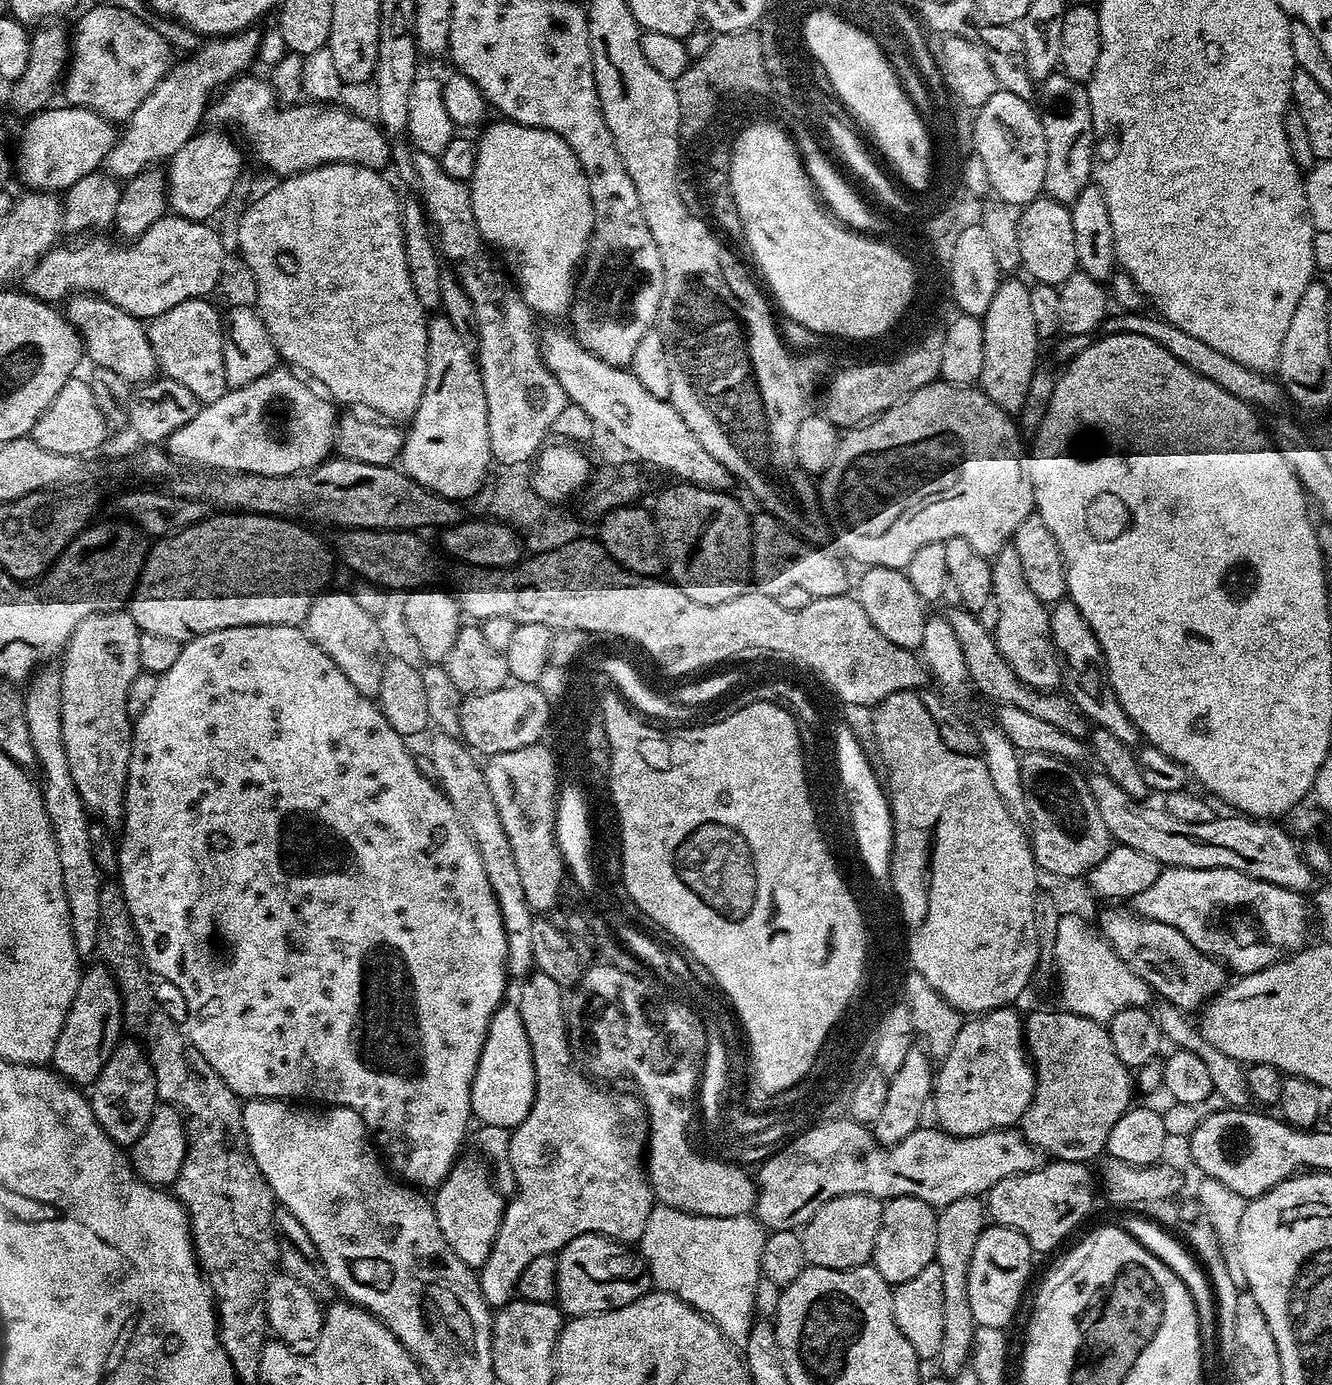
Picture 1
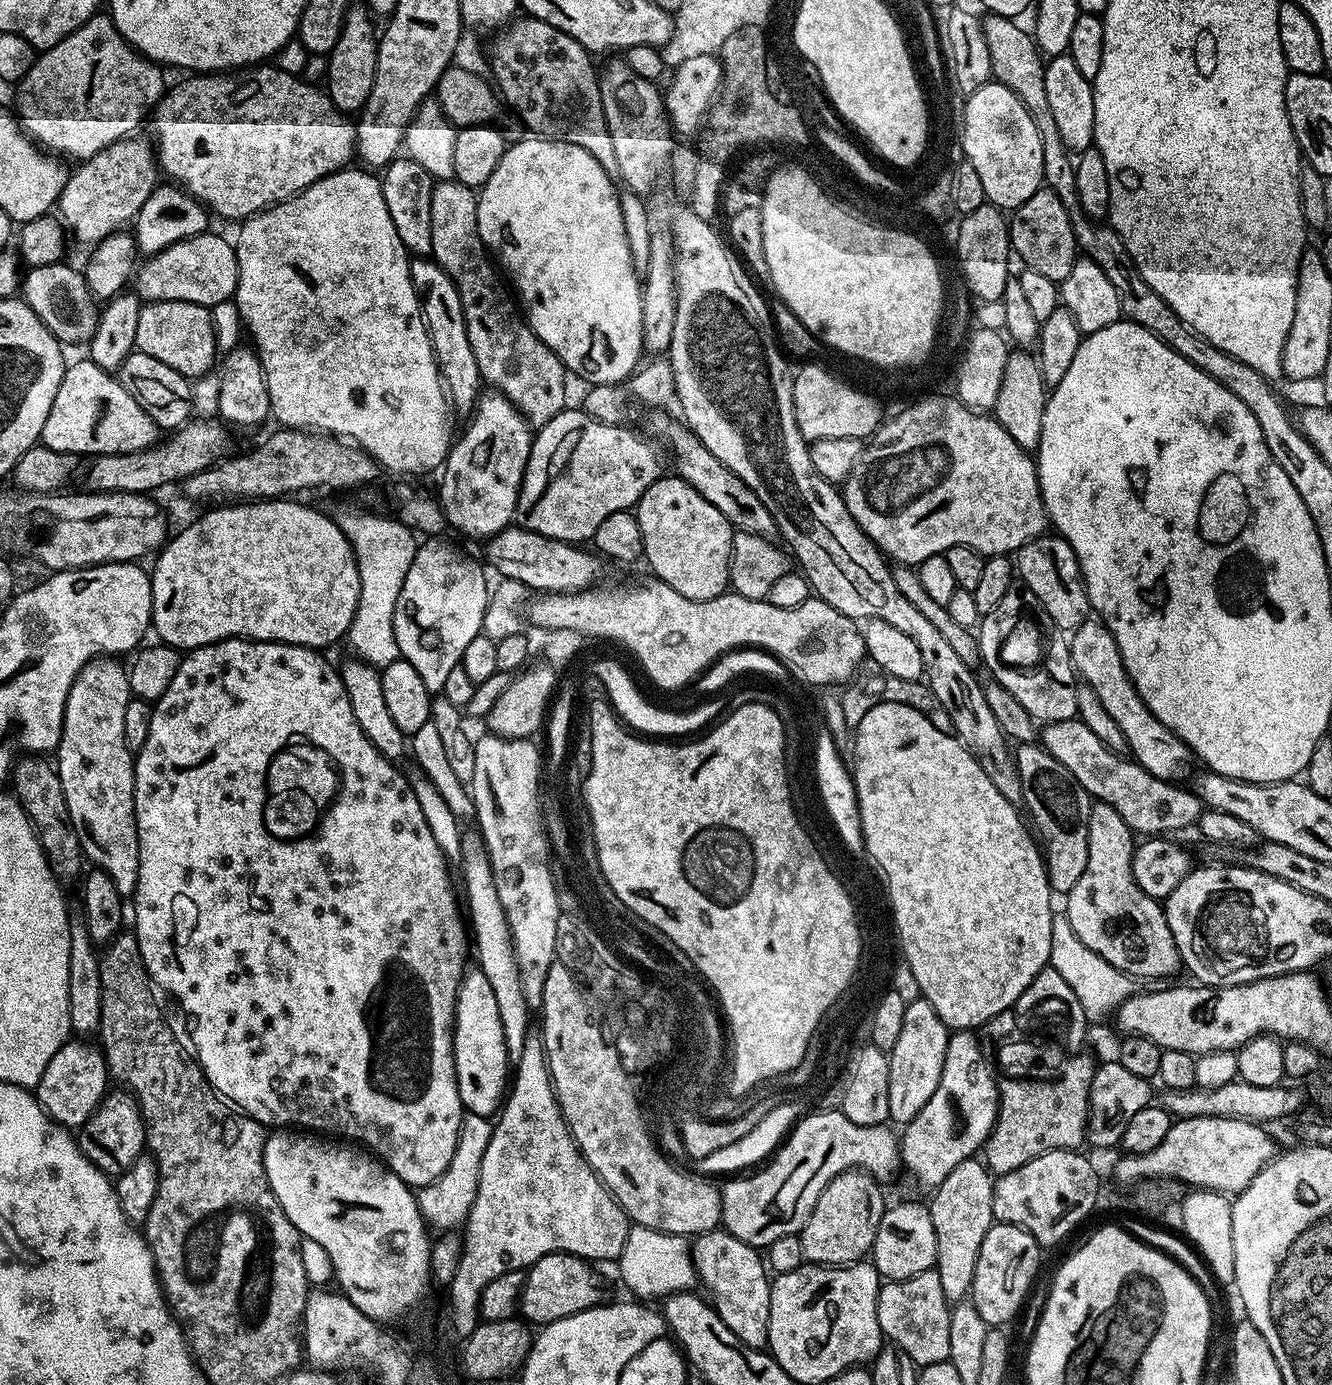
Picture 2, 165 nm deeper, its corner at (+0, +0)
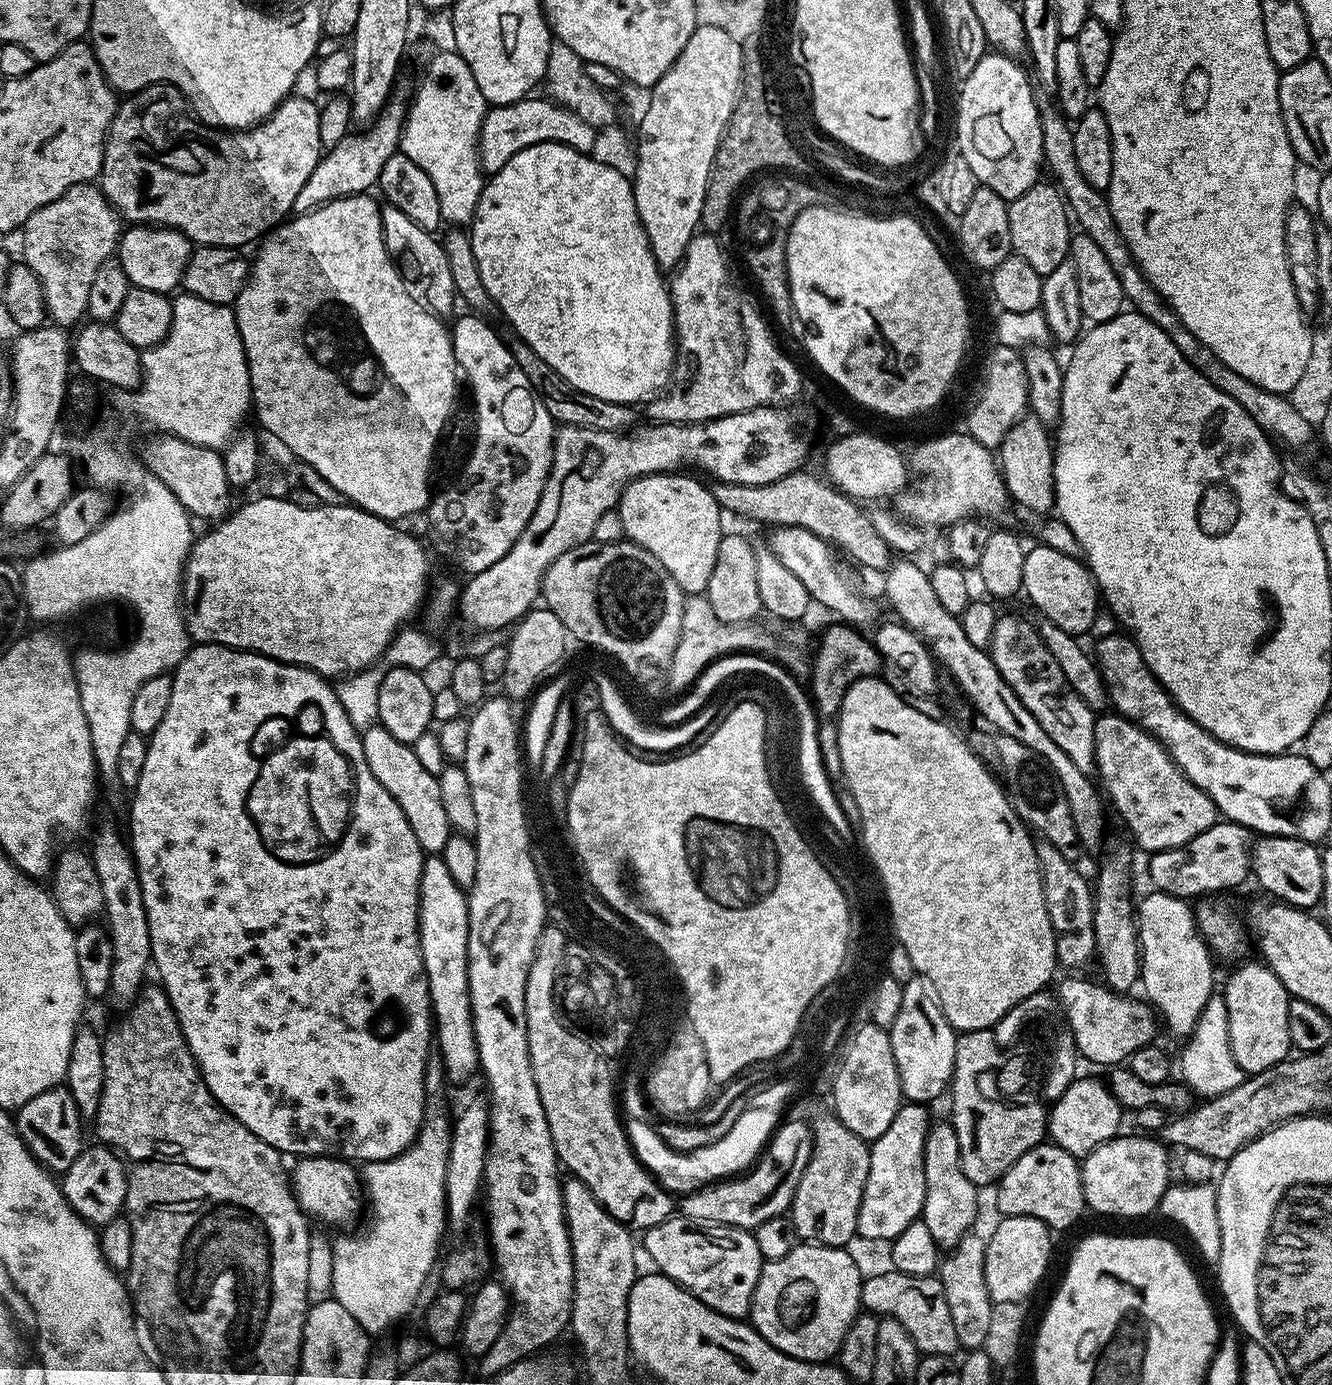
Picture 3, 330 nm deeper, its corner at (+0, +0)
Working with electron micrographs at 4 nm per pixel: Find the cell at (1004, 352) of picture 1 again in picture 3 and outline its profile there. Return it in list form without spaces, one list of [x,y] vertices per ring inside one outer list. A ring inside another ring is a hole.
[[[1025,415],[1006,434],[998,449],[1000,472],[1008,490],[1008,499],[1024,512],[1044,518],[1053,511],[1056,503],[1054,490],[1054,440],[1049,425],[1042,423],[1036,416]]]

